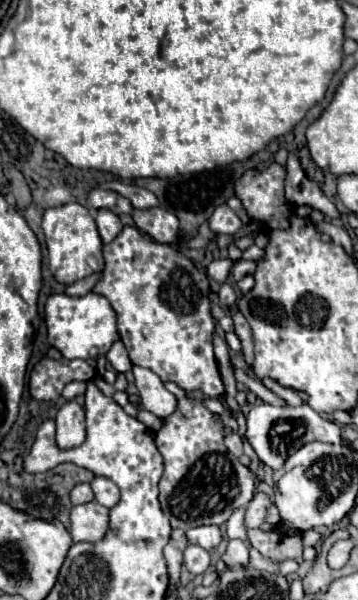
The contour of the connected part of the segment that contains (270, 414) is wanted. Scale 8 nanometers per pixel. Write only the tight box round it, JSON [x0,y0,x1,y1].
[246,403,340,469]

